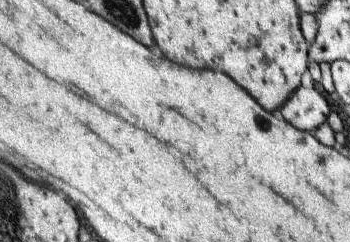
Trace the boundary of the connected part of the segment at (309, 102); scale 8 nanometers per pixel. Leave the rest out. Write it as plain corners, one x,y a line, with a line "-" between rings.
300,85
295,92
291,93
280,110
289,124
311,133
327,122
331,106
325,96
314,87
305,88

